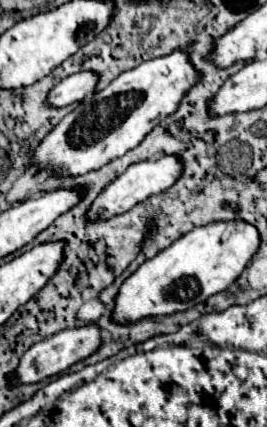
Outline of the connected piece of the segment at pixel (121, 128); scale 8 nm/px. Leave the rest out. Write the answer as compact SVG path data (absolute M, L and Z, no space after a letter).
M175 49L169 55L149 59L139 67L121 73L109 87L89 95L75 111L63 117L63 121L35 149L33 163L39 163L41 169L49 169L57 175L71 177L103 167L139 145L153 127L175 113L179 101L183 101L187 89L199 83L199 77L201 73L193 67L185 49Z

